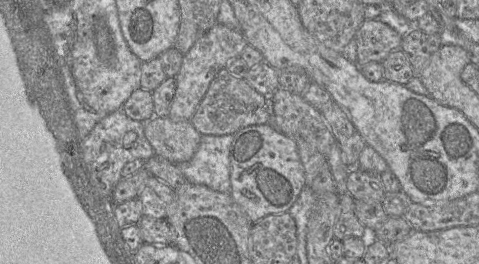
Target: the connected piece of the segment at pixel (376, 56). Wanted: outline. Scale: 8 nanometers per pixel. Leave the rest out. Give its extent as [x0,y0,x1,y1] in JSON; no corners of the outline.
[355,19,402,65]

